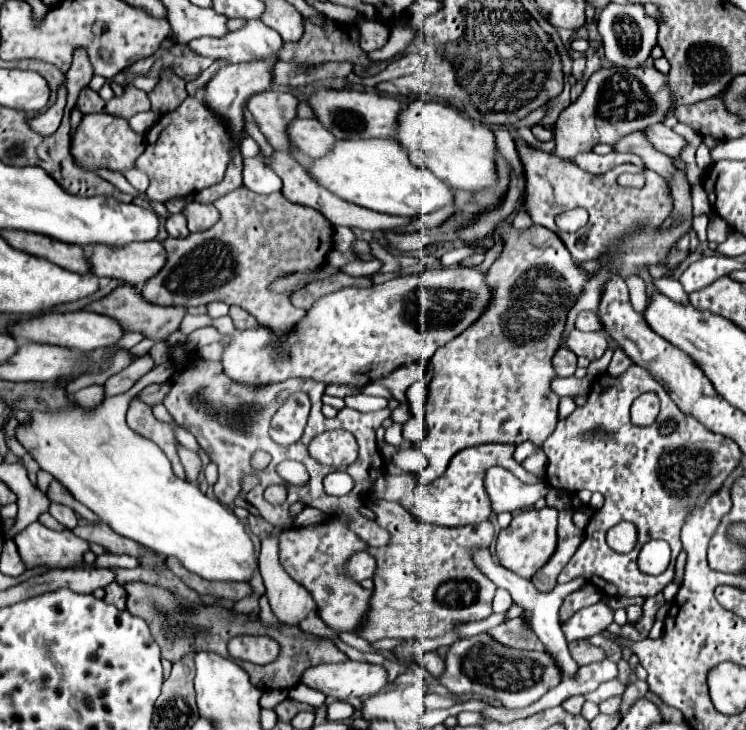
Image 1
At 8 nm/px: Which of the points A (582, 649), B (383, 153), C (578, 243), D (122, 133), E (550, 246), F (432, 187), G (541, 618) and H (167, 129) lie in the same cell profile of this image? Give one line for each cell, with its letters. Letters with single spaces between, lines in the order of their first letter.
A
B F
C
D
E
G
H

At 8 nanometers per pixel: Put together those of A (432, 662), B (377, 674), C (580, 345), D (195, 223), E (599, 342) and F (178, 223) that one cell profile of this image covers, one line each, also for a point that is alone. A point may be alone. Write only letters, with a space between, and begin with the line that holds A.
A
B
C E
D
F

